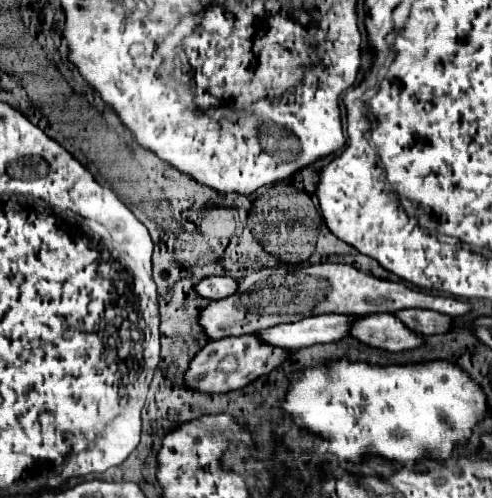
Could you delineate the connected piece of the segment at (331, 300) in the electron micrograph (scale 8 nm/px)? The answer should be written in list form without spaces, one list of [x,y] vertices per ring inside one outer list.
[[[321,263],[303,269],[257,269],[245,277],[237,279],[237,291],[225,299],[209,301],[207,307],[199,311],[199,327],[207,341],[219,341],[225,337],[249,335],[259,329],[275,327],[279,323],[293,323],[307,315],[321,313],[343,313],[343,315],[365,315],[371,311],[395,313],[399,309],[433,309],[445,315],[465,315],[471,311],[469,303],[461,303],[447,295],[431,295],[421,289],[405,287],[403,283],[393,283],[367,275],[351,265],[343,263]]]

